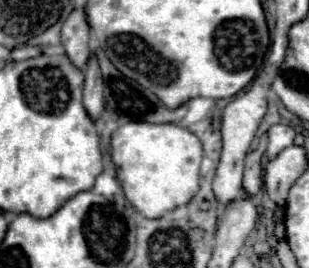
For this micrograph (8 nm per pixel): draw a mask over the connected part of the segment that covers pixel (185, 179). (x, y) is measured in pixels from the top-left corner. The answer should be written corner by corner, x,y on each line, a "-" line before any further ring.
132,121
112,133
110,145
118,181
124,187
126,199
140,215
148,219
162,217
178,205
188,203
198,191
202,143
192,131
176,123
152,125
146,121

